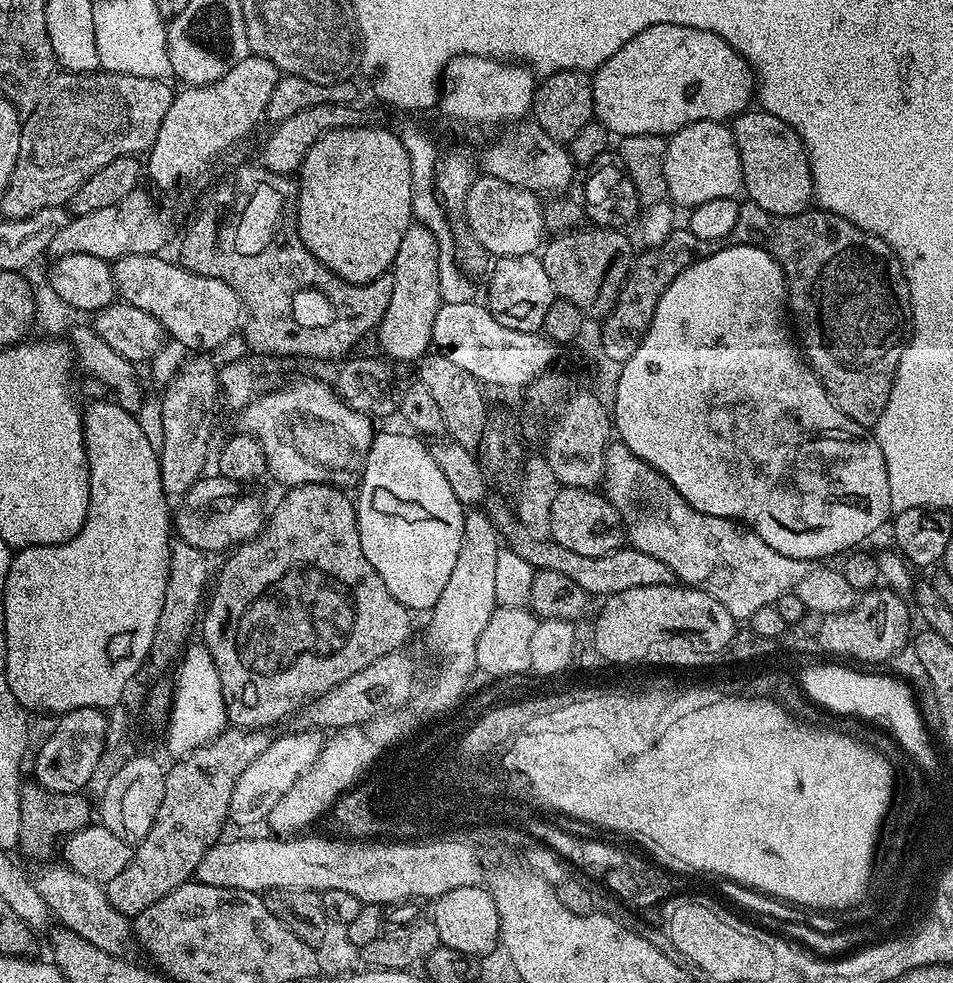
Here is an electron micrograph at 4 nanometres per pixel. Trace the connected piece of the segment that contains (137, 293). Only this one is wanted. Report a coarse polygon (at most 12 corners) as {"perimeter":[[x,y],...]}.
{"perimeter":[[163,255],[112,264],[119,299],[189,350],[242,328],[238,294]]}

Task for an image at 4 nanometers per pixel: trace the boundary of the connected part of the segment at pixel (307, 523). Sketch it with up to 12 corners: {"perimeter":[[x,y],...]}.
{"perimeter":[[298,484],[202,612],[228,723],[268,730],[405,647],[356,505]]}

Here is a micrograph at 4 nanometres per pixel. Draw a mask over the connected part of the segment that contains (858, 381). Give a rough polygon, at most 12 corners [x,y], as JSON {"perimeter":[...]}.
{"perimeter":[[740,204],[803,355],[863,428],[910,335],[890,246],[827,210]]}

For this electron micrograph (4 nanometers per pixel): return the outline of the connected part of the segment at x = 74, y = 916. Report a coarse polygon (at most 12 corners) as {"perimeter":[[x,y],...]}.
{"perimeter":[[73,868],[34,876],[49,913],[98,950],[123,957],[134,924]]}

